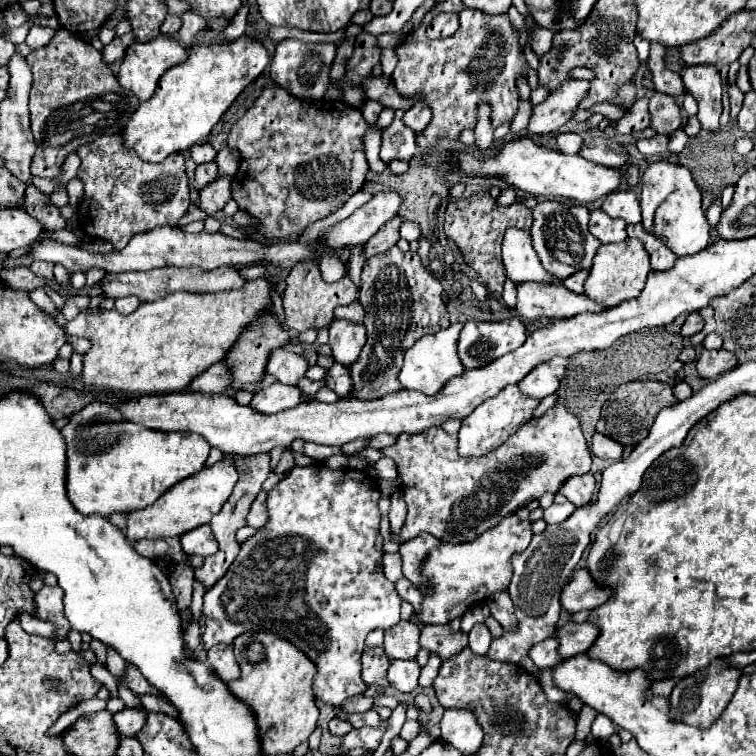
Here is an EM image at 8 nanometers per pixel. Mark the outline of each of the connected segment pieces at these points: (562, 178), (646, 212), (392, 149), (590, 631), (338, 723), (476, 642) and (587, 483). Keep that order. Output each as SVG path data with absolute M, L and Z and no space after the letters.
M517 136L505 142L503 150L485 160L477 160L475 156L459 156L461 174L467 176L503 176L505 182L525 194L531 196L545 196L545 198L571 198L581 204L595 202L611 192L615 192L621 184L621 170L619 168L605 168L601 164L593 164L583 160L581 156L567 156L559 150L547 150L537 146L531 138Z
M667 160L649 162L641 174L641 210L643 210L643 228L665 242L677 256L697 254L709 244L709 224L701 210L701 192L695 186L691 172Z
M393 120L391 126L383 130L383 144L381 144L381 160L405 160L409 162L417 152L415 146L415 132L407 128L401 120Z
M567 622L565 626L555 630L557 642L559 642L559 656L577 656L589 648L589 644L595 642L597 638L597 626L583 622L583 624L573 624Z
M333 718L333 720L329 722L329 730L331 730L331 734L337 734L337 736L345 736L351 728L353 728L353 726L351 726L349 722L339 720L339 718Z
M475 624L473 630L469 632L469 648L479 654L485 656L485 652L489 650L489 642L491 642L491 632L485 624Z
M587 472L585 476L571 476L569 480L565 480L565 484L561 484L557 492L563 494L567 500L571 500L575 506L583 506L591 502L593 490L595 490L595 478L591 472Z

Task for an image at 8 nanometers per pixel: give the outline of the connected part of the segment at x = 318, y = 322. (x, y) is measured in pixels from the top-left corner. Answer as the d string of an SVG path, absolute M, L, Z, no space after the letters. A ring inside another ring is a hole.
M307 260L301 264L295 264L295 268L289 272L285 290L283 290L283 308L285 308L285 324L287 328L293 328L297 332L303 332L311 326L323 328L329 326L333 320L333 310L337 306L347 306L353 300L357 300L357 288L351 282L349 276L343 276L339 282L325 282L319 268L317 260Z

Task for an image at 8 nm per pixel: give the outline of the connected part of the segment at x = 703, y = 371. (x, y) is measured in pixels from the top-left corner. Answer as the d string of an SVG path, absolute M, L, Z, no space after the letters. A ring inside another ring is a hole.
M701 350L697 356L697 372L705 380L715 380L737 366L737 360L727 350Z

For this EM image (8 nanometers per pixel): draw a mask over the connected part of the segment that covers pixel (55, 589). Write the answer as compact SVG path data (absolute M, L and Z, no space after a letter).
M43 586L35 594L35 606L37 606L37 618L51 620L53 624L57 624L63 636L69 632L71 626L63 614L63 592L59 586Z

